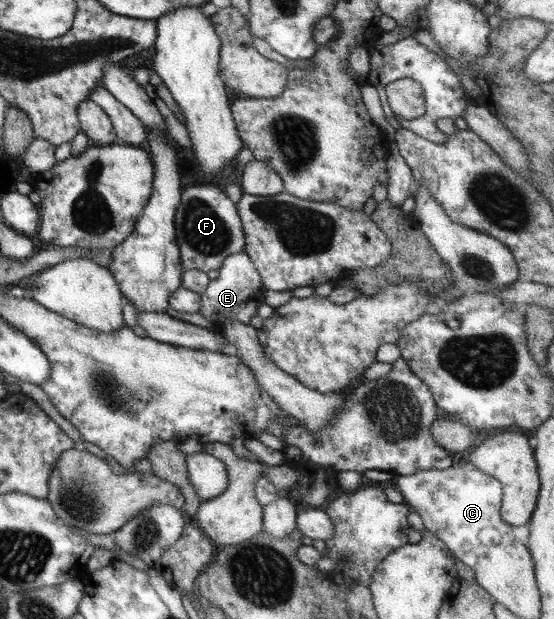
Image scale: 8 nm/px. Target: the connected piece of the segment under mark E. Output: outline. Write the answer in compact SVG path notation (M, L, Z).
M245 251L228 255L218 269L218 277L210 280L204 293L200 295L200 311L198 315L204 315L214 323L213 331L221 333L226 319L236 319L240 323L250 323L250 319L257 314L258 307L264 304L264 282L260 278L260 273L254 267L252 260Z

